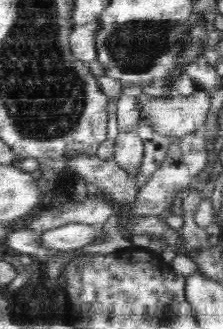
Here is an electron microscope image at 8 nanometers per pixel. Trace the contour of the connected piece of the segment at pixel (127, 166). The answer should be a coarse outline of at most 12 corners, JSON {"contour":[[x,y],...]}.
{"contour":[[137,130],[119,131],[113,160],[135,175],[143,158]]}

